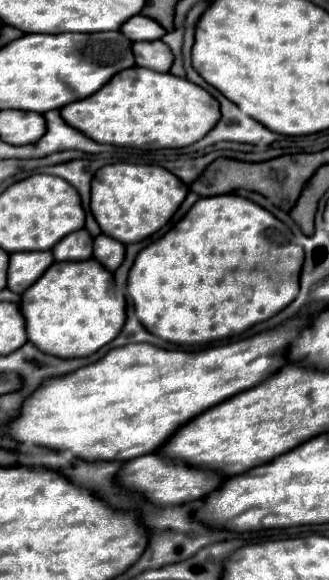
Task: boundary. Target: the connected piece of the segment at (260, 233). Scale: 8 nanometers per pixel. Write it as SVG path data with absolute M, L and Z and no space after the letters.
M234 193L206 197L196 201L164 237L140 251L128 275L128 291L138 319L150 333L178 345L202 345L240 335L288 307L298 295L302 263L304 249L294 243L292 231L270 211Z

